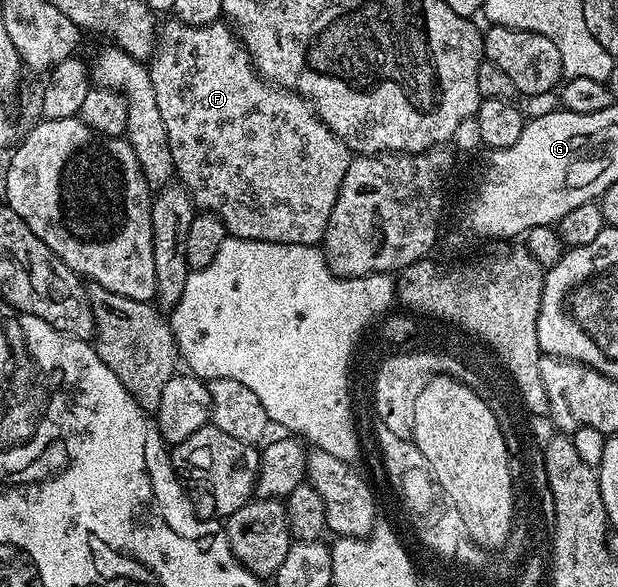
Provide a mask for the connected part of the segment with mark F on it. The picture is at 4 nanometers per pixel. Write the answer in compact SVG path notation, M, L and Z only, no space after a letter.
M169 18L166 24L164 21L160 25L157 33L157 46L147 67L151 86L155 90L155 102L159 106L159 114L163 118L163 127L167 129L167 142L171 146L171 158L176 179L187 189L194 205L202 212L213 212L217 215L225 224L226 233L230 236L238 236L240 240L320 245L325 238L331 210L335 210L335 198L339 198L339 186L343 186L343 174L347 174L351 153L349 147L317 117L313 105L308 100L299 99L297 93L288 92L286 88L279 88L277 85L269 83L268 80L264 80L254 68L249 51L237 39L237 33L225 22L196 28L190 24L182 24L176 18Z

